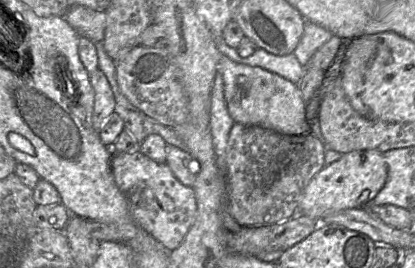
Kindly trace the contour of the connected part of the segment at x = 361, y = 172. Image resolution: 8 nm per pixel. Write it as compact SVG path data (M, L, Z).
M359 150L344 153L330 165L325 165L304 189L298 205L298 213L313 220L346 209L365 208L384 187L388 175L383 153L378 150Z

